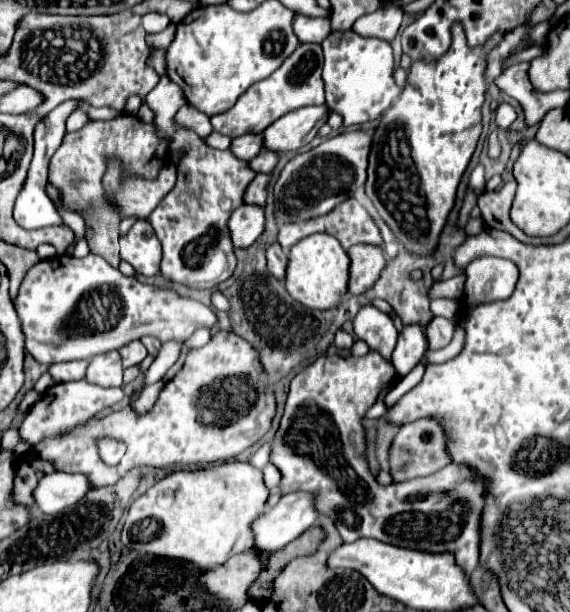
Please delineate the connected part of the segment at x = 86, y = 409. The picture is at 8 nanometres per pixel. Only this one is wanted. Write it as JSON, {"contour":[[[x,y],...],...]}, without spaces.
{"contour":[[[77,380],[77,382],[65,382],[65,384],[55,384],[51,386],[43,398],[27,412],[19,434],[25,442],[29,442],[31,446],[39,444],[43,438],[49,436],[59,436],[65,430],[71,430],[77,424],[85,424],[89,418],[93,418],[97,412],[113,406],[115,402],[123,400],[125,394],[121,388],[103,388],[103,386],[95,386],[87,380]]]}

